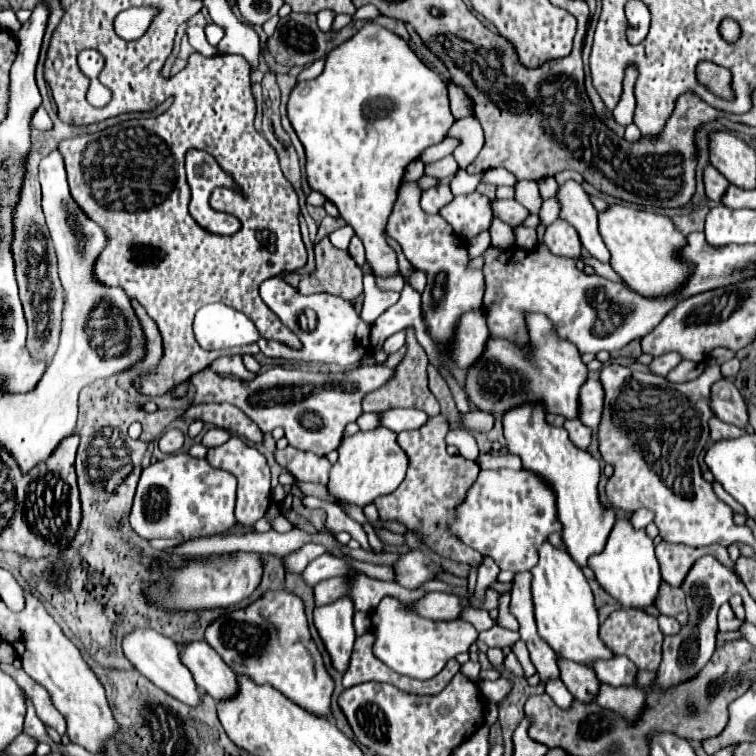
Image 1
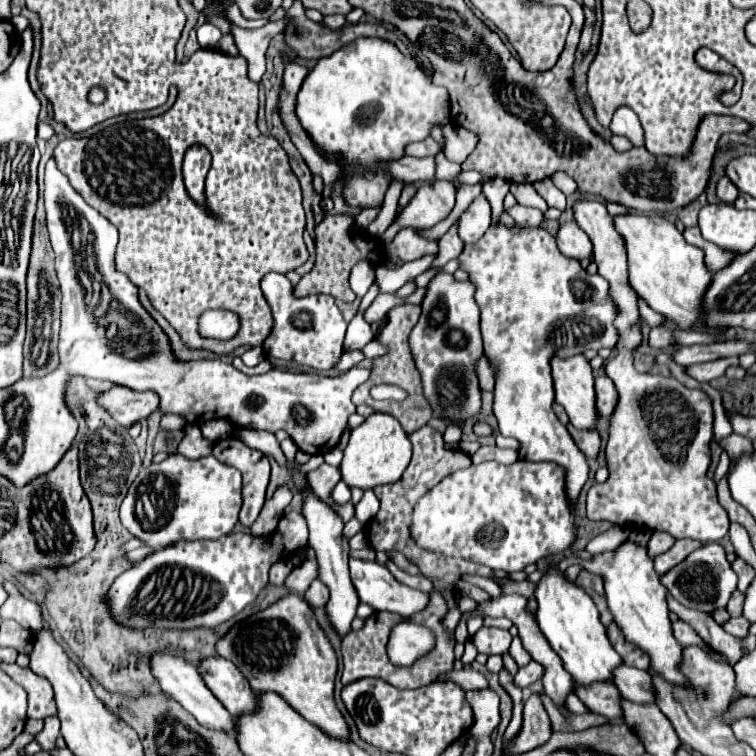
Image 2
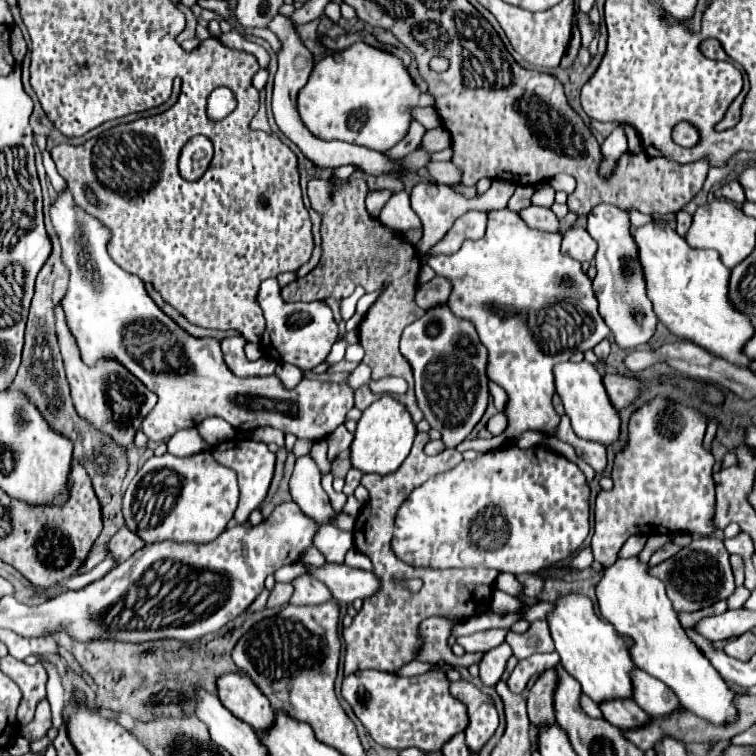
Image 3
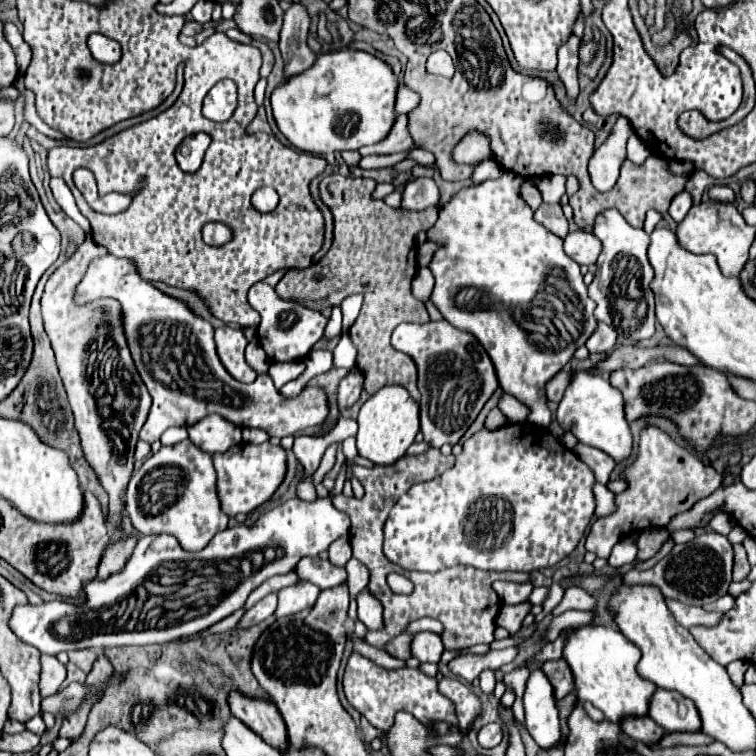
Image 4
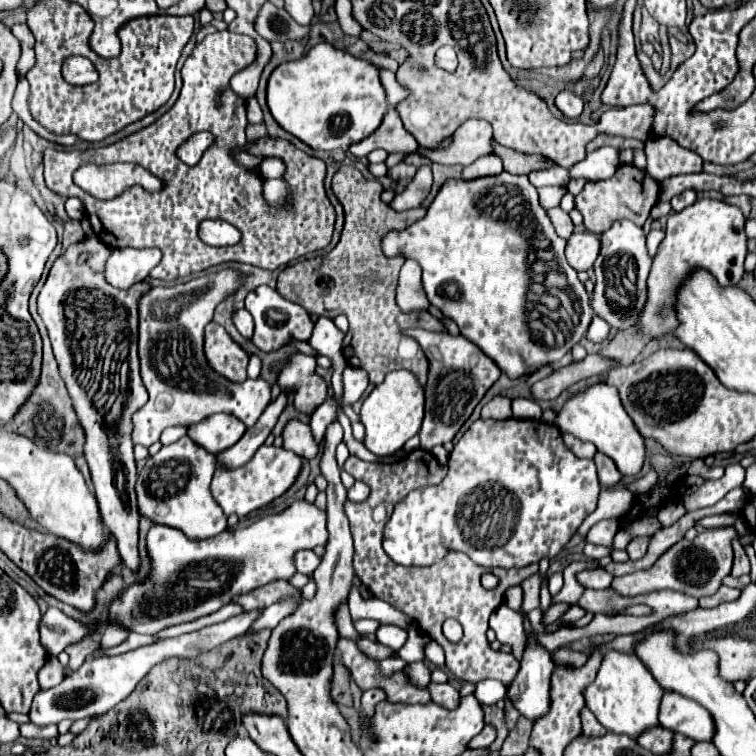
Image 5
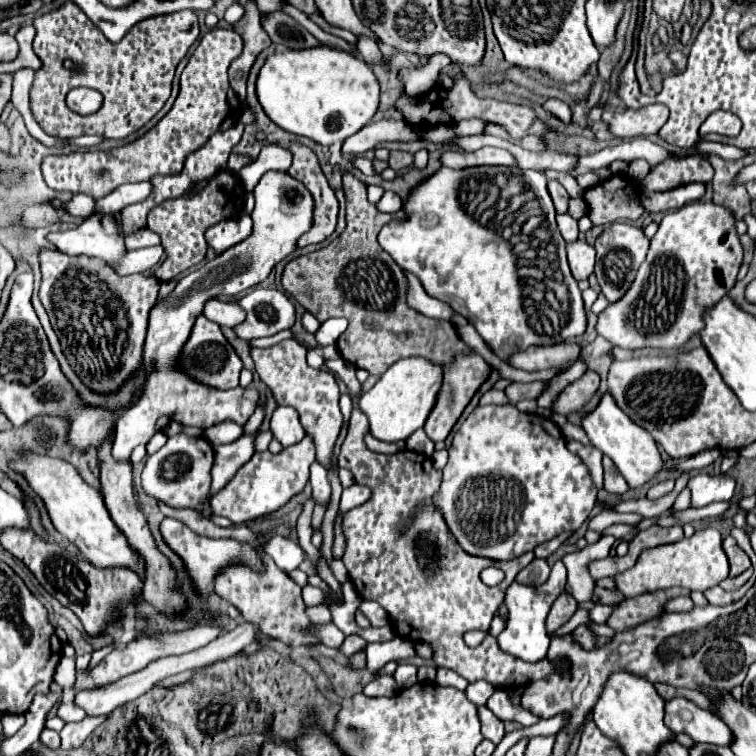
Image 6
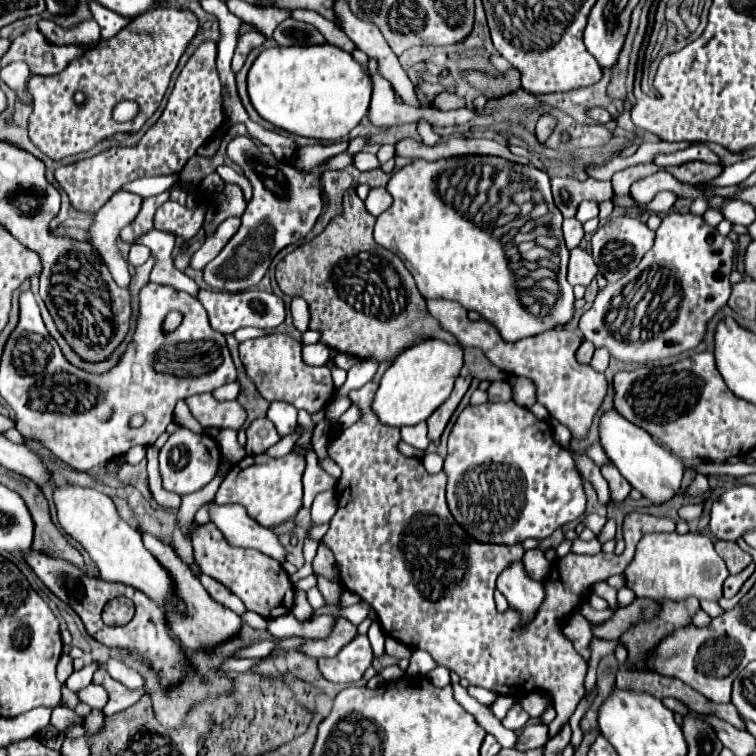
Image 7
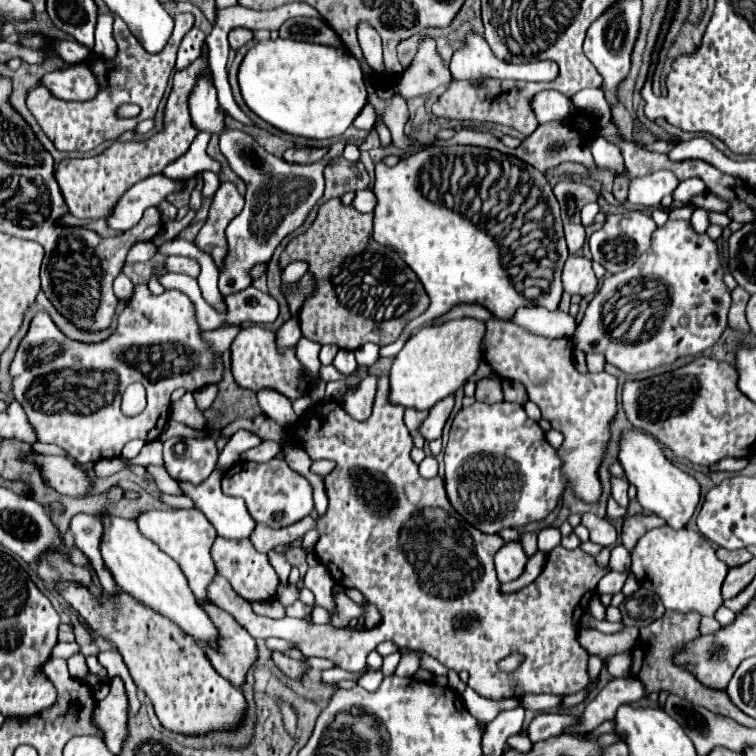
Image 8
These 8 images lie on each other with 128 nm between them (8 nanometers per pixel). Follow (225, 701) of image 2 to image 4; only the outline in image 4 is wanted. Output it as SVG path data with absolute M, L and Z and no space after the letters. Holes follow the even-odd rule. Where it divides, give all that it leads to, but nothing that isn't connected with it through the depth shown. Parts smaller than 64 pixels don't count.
M232 690L228 694L228 704L230 712L270 746L280 748L282 752L288 748L288 732L284 720L270 700L250 698L238 690Z

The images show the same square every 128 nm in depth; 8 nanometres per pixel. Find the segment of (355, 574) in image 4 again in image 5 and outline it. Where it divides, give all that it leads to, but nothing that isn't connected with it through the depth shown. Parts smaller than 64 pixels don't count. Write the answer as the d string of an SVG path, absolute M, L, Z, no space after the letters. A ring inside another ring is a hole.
M354 586L350 590L348 608L350 608L350 614L352 614L354 620L372 618L372 620L378 620L380 624L394 624L394 626L404 628L404 630L412 628L412 618L408 618L404 612L392 608L388 602L382 602L378 598L364 600L360 596L360 588L358 586Z

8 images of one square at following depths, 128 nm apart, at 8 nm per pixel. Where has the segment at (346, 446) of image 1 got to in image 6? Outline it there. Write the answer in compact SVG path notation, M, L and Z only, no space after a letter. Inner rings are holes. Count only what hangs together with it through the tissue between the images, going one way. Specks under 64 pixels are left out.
M422 358L398 360L388 368L388 372L360 396L360 410L368 416L370 434L382 442L406 440L412 432L424 426L430 408L438 396L438 386L442 382L442 366L426 364Z

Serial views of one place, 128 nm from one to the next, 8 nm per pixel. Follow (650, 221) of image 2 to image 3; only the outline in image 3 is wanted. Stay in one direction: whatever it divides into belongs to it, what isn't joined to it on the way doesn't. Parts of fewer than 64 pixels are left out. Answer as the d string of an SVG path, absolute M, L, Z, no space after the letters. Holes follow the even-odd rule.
M650 222L632 232L638 246L638 258L644 270L646 294L654 304L658 320L676 336L686 338L732 364L748 364L742 346L754 334L748 316L734 312L726 300L726 284L730 270L718 260L716 252L698 250L676 234L668 224Z

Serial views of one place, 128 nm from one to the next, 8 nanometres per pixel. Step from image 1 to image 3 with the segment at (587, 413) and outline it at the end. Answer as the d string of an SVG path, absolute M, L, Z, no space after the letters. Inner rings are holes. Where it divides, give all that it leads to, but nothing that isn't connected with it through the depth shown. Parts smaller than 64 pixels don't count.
M606 374L602 378L602 382L604 382L606 394L616 410L628 406L636 398L638 390L646 384L646 380L634 380L634 378L626 378L626 376L618 376L618 374Z

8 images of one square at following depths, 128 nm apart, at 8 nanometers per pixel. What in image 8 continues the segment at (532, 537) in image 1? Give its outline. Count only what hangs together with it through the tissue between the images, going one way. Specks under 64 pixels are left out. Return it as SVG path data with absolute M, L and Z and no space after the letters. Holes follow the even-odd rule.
M474 402L462 408L450 428L450 438L444 448L446 492L452 508L474 528L484 534L498 534L504 528L524 528L528 522L544 520L562 500L566 478L562 476L562 460L548 444L538 422L530 420L520 404Z

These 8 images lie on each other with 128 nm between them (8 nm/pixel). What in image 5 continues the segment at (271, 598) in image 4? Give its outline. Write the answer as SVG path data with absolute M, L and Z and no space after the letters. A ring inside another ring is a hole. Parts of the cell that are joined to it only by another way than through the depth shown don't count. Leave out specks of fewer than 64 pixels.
M252 610L252 612L242 612L236 618L230 618L220 624L206 626L202 630L196 630L192 634L184 634L180 638L164 638L152 646L144 646L132 652L126 652L122 656L104 656L104 658L88 658L84 666L70 676L66 676L56 688L50 690L40 690L38 696L34 696L32 708L30 708L30 718L38 726L46 724L58 724L60 720L80 720L80 718L90 718L96 714L104 714L110 708L114 708L120 700L124 700L136 684L146 676L146 672L162 662L162 658L170 656L182 656L182 658L194 658L200 652L206 652L218 644L224 644L226 640L234 636L242 636L250 630L254 620L262 614L262 610Z

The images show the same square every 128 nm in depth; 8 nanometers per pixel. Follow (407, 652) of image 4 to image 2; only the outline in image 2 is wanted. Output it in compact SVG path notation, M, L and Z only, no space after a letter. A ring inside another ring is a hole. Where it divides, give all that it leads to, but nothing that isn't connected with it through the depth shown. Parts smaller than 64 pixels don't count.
M458 607L449 609L445 617L443 618L443 625L449 632L454 632L462 617L462 612Z

